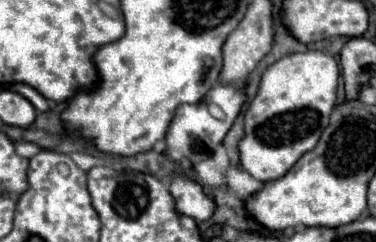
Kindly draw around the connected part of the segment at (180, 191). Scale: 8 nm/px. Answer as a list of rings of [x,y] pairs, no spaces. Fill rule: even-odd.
[[[174,176],[170,184],[170,194],[176,200],[176,208],[180,214],[192,216],[196,222],[208,220],[214,214],[214,200],[204,194],[202,186],[186,176]]]

